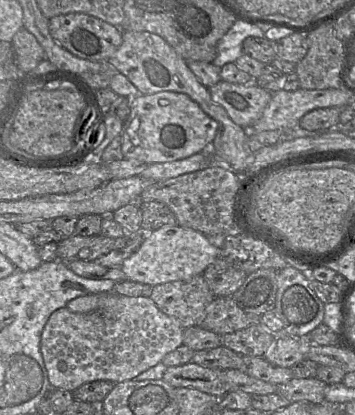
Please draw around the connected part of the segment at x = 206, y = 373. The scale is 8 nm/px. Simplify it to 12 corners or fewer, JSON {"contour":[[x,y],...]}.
{"contour":[[192,362],[168,367],[162,380],[217,398],[226,394],[222,370]]}

